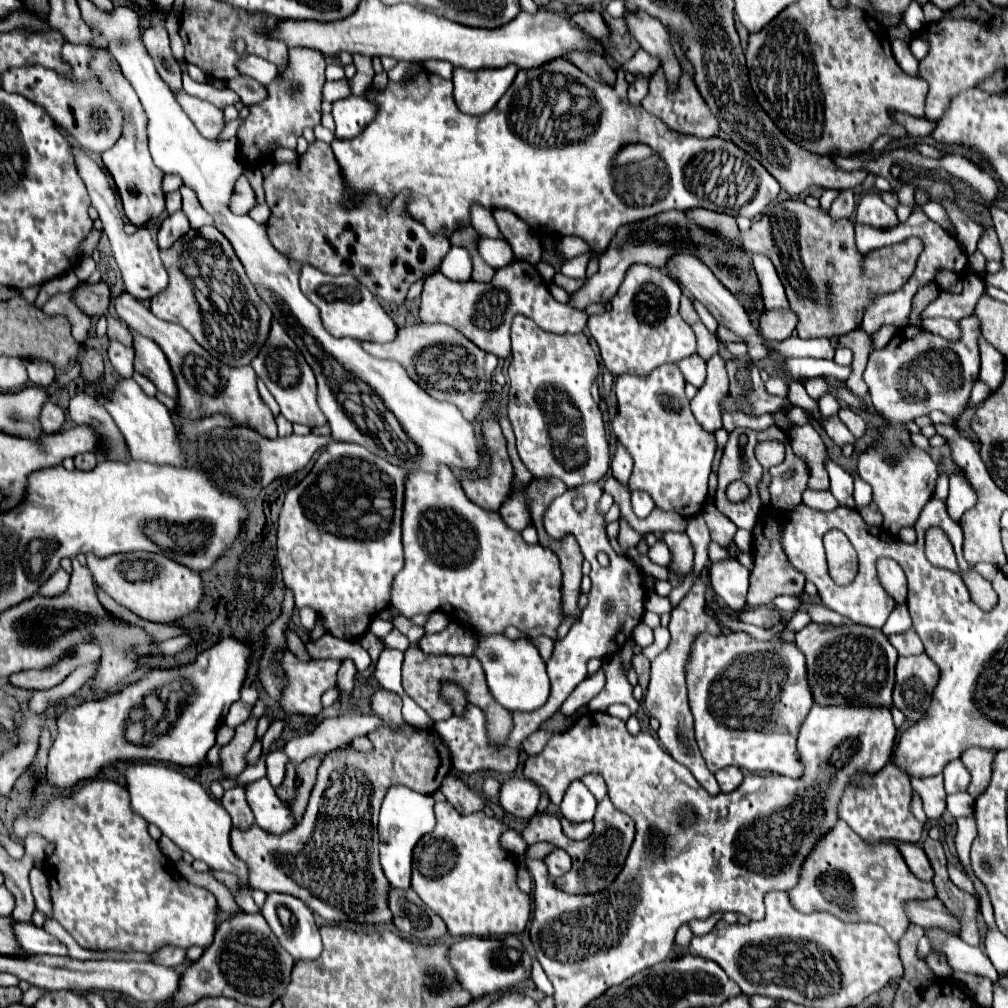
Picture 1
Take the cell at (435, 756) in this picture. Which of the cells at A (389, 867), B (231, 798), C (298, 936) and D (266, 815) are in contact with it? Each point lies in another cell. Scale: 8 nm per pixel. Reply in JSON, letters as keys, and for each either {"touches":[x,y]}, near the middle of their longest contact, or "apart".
{"A":{"touches":[377,824]},"B":{"touches":[243,829]},"C":{"touches":[298,899]},"D":{"touches":[274,833]}}

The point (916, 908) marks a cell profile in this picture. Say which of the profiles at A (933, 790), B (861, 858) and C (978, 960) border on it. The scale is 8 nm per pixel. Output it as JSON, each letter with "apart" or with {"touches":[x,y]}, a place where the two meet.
{"A":"apart","B":{"touches":[913,901]},"C":{"touches":[943,930]}}

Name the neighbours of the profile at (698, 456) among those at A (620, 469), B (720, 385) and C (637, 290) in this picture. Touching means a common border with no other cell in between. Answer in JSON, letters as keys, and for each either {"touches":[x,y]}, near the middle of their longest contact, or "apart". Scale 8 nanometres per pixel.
{"A":{"touches":[632,461]},"B":{"touches":[697,421]},"C":{"touches":[648,372]}}

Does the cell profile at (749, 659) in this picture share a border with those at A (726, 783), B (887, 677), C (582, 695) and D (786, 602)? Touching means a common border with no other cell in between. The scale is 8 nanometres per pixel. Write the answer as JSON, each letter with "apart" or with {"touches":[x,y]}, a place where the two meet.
{"A":{"touches":[731,766]},"B":{"touches":[805,671]},"C":"apart","D":"apart"}

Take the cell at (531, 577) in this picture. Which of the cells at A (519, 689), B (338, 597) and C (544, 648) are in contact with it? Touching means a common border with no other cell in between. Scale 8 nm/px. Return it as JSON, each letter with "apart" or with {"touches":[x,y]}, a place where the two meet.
{"A":{"touches":[489,634]},"B":{"touches":[401,538]},"C":{"touches":[545,635]}}

